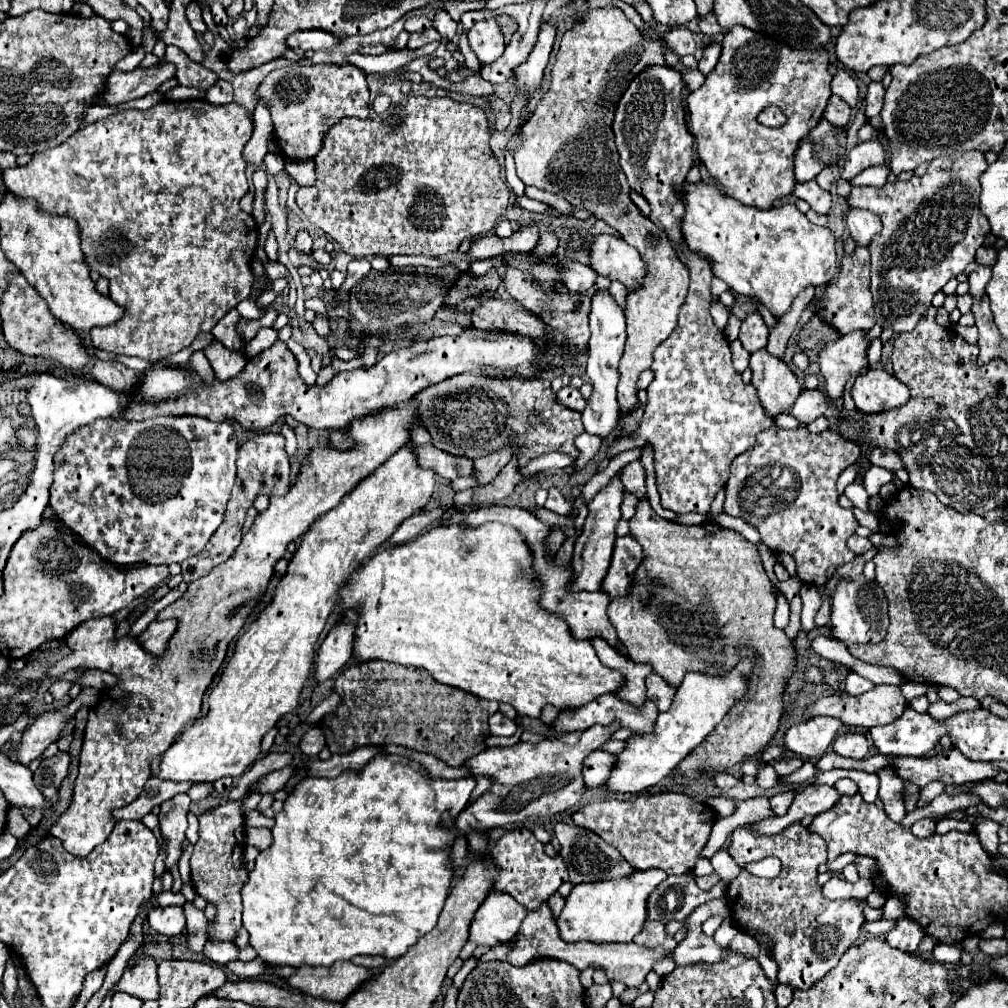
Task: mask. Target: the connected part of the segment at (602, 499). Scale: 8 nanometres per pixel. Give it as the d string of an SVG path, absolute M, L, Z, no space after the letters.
M613 476L609 480L607 486L603 486L599 490L599 494L589 502L589 516L583 524L581 536L575 542L575 550L573 550L573 570L575 570L575 578L569 584L569 590L599 590L601 580L607 574L609 562L611 562L611 550L613 550L613 542L615 542L615 530L617 530L617 522L621 520L621 502L623 502L623 494L625 494L625 486L619 480L619 476Z

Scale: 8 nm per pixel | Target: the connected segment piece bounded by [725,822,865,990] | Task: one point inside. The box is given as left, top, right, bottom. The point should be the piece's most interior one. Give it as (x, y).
(808, 933)

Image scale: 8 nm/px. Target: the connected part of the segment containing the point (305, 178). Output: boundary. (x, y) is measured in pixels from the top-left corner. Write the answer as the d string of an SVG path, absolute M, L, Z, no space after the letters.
M305 158L305 160L287 160L285 170L289 176L299 184L299 186L313 186L317 176L315 176L315 158Z

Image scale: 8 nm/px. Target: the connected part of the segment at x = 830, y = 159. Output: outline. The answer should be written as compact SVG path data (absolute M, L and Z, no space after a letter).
M825 118L799 142L795 152L795 180L809 182L823 168L837 164L845 154L845 130L833 128Z

